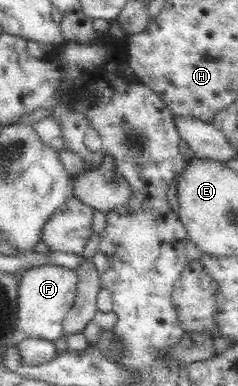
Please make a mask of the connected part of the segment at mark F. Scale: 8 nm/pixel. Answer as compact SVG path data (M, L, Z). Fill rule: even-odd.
M41 265L33 267L28 271L23 271L21 279L18 281L17 288L17 328L21 332L27 334L27 338L40 338L51 342L63 336L63 328L61 328L61 320L73 305L76 296L76 287L78 284L78 276L73 270L63 268L57 265Z

